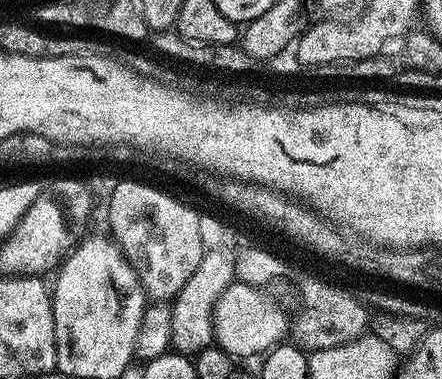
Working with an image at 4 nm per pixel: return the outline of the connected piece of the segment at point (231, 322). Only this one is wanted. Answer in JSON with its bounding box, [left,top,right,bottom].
[212,280,287,359]

